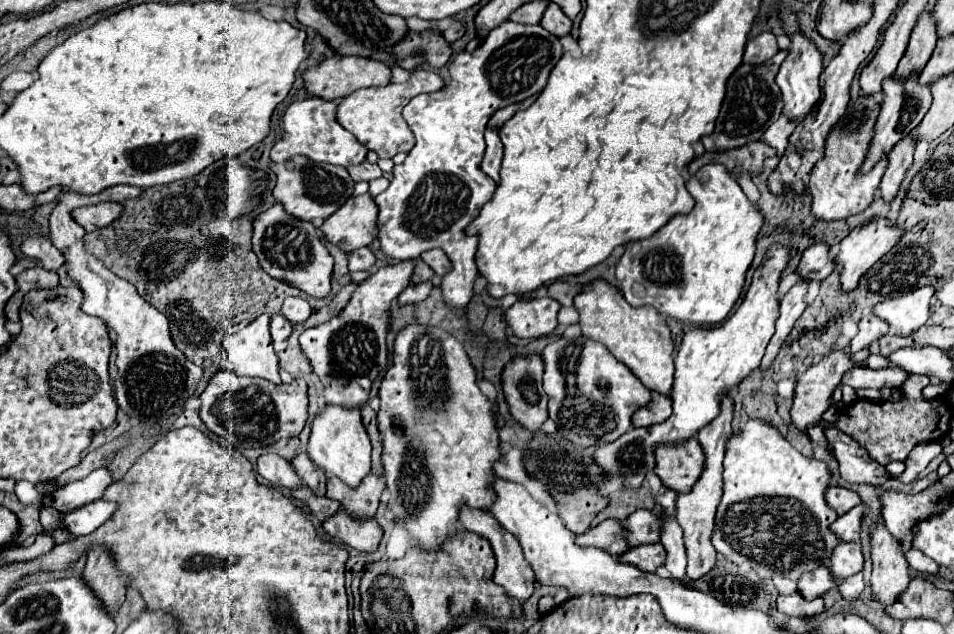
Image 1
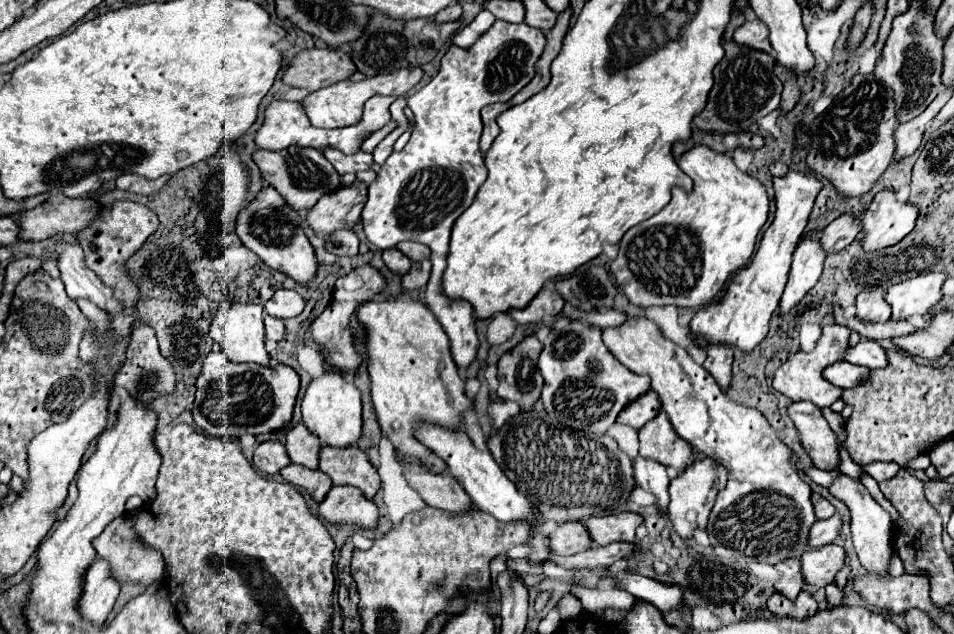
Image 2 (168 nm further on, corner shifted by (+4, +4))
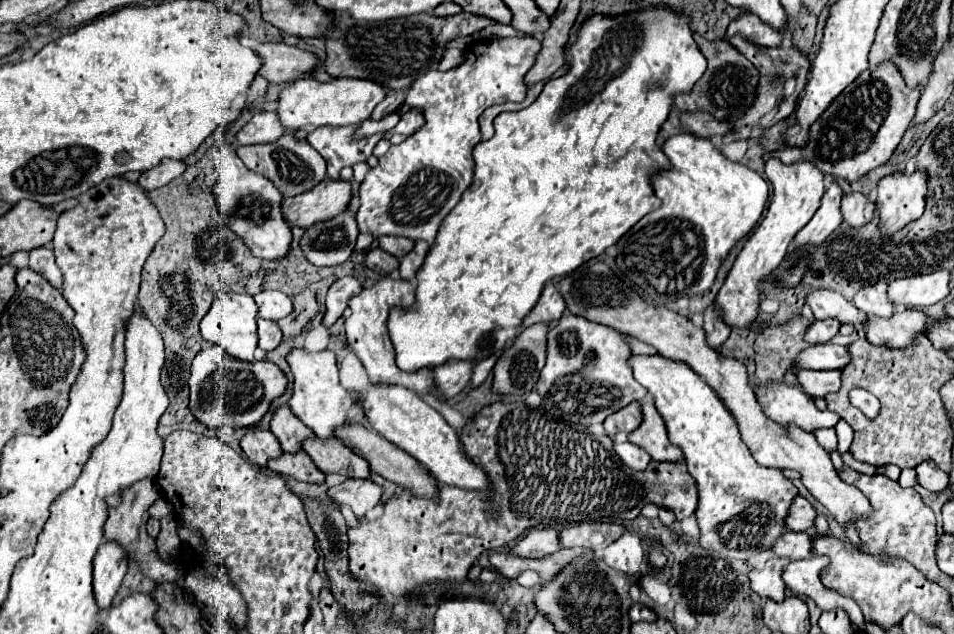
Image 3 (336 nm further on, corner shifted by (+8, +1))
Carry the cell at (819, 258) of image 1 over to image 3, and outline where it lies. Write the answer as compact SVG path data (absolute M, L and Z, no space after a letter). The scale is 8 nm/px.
M847 193L841 201L841 213L849 227L861 227L869 223L875 215L875 201L871 201L865 193Z

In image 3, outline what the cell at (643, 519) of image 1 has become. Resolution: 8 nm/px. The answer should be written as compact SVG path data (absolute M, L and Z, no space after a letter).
M577 523L559 533L561 547L583 547L583 549L605 549L625 529L615 523Z

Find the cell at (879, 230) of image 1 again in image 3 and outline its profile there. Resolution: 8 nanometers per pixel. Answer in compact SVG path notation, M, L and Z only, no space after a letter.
M897 171L879 181L877 213L881 217L881 231L893 235L907 223L919 219L925 209L927 173L925 171Z

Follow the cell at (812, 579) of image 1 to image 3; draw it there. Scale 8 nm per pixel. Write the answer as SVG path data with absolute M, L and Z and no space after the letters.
M771 557L763 569L749 571L751 591L755 591L763 599L767 597L773 601L783 601L785 599L785 583L781 579L781 571L787 563L789 563L789 559Z

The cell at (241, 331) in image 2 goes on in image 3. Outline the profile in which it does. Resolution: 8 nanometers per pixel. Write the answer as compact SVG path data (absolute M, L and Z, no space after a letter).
M219 293L209 309L209 313L201 319L201 337L209 343L217 343L227 349L229 355L241 361L253 361L253 351L257 349L257 309L251 295L245 293Z

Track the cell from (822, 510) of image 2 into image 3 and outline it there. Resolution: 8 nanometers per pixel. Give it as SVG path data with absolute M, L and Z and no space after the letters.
M795 497L789 511L787 511L787 517L785 517L785 527L789 531L809 531L813 527L813 519L815 519L815 509L813 505L803 499L803 497Z

